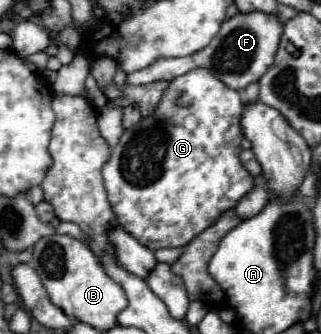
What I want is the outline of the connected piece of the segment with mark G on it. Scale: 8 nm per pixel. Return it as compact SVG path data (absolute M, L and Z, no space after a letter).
M196 68L174 78L156 112L142 118L134 128L122 134L102 170L108 202L118 218L118 224L150 250L180 248L214 224L222 212L234 208L238 200L256 186L254 178L238 158L244 138L240 128L242 110L244 104L240 94L226 88L210 70Z

